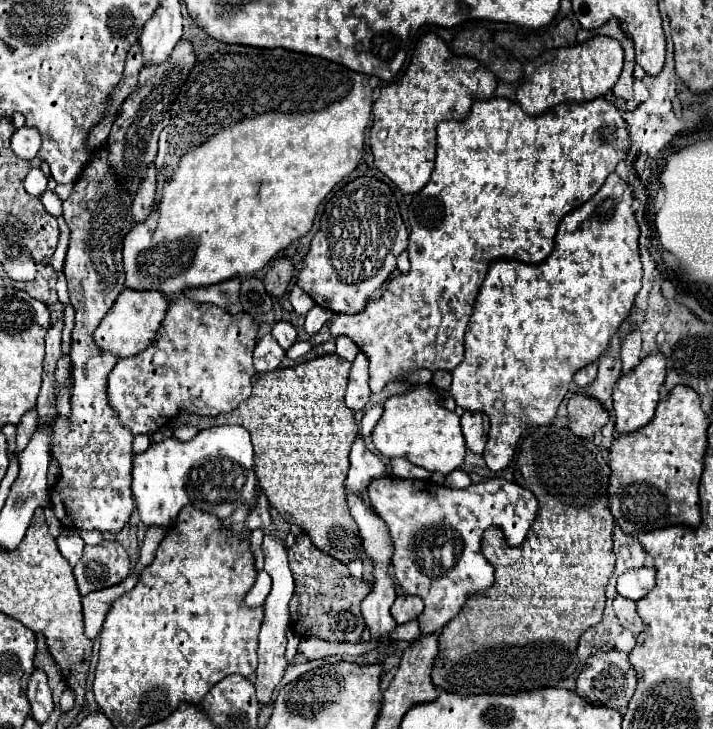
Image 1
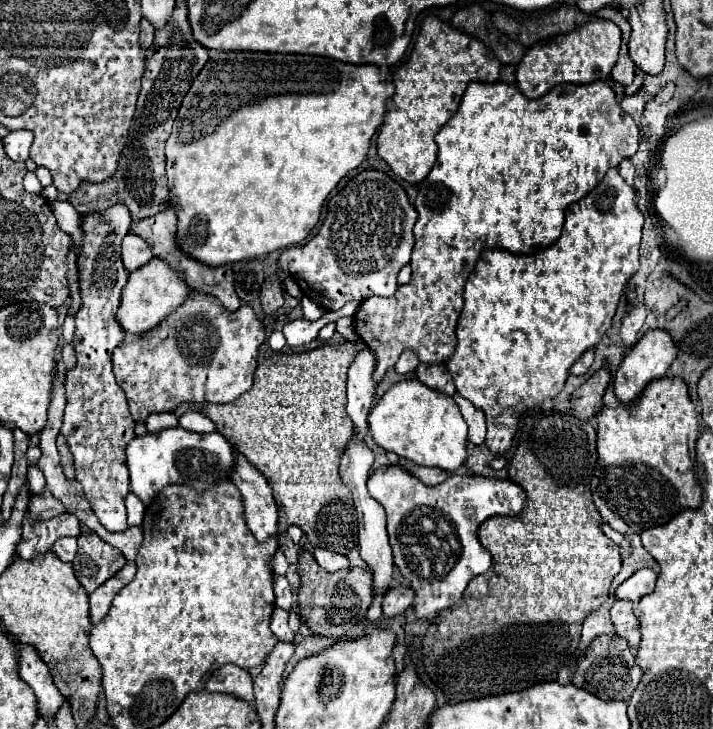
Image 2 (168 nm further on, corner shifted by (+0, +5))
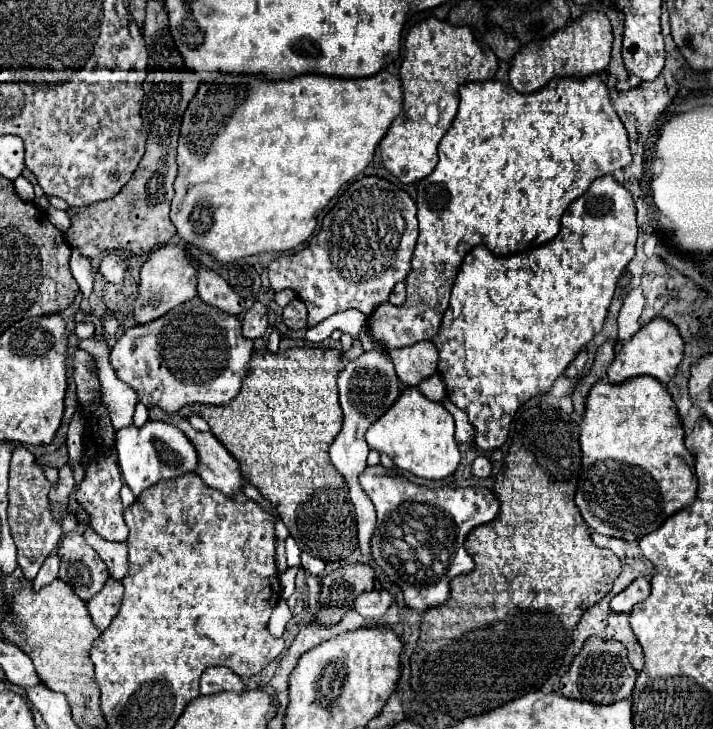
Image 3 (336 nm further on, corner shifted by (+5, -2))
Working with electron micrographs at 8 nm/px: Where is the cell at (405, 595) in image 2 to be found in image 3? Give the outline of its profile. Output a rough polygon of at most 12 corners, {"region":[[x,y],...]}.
{"region":[[372,590],[356,600],[364,618],[382,618],[392,604],[388,590]]}

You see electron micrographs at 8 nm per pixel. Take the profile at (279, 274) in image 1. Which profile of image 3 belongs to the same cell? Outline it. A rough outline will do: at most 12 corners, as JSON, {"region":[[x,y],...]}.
{"region":[[254,302],[242,320],[246,338],[260,338],[268,328],[268,308]]}

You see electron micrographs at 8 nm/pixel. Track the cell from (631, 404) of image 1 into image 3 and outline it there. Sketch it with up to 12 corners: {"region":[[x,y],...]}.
{"region":[[652,320],[620,344],[608,382],[653,376],[667,384],[684,344]]}

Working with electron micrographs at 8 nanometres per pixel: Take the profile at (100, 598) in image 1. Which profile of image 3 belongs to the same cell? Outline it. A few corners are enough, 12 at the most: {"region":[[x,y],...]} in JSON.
{"region":[[108,578],[88,602],[98,630],[118,614],[122,582]]}

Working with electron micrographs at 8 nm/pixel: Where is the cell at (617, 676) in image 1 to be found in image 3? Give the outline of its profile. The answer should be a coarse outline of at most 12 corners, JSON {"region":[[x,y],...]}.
{"region":[[590,636],[570,666],[570,698],[614,704],[638,674],[622,642]]}

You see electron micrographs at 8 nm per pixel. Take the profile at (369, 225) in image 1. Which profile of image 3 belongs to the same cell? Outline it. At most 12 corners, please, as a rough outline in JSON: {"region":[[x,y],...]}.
{"region":[[366,176],[268,266],[308,326],[368,316],[410,272],[414,200]]}

